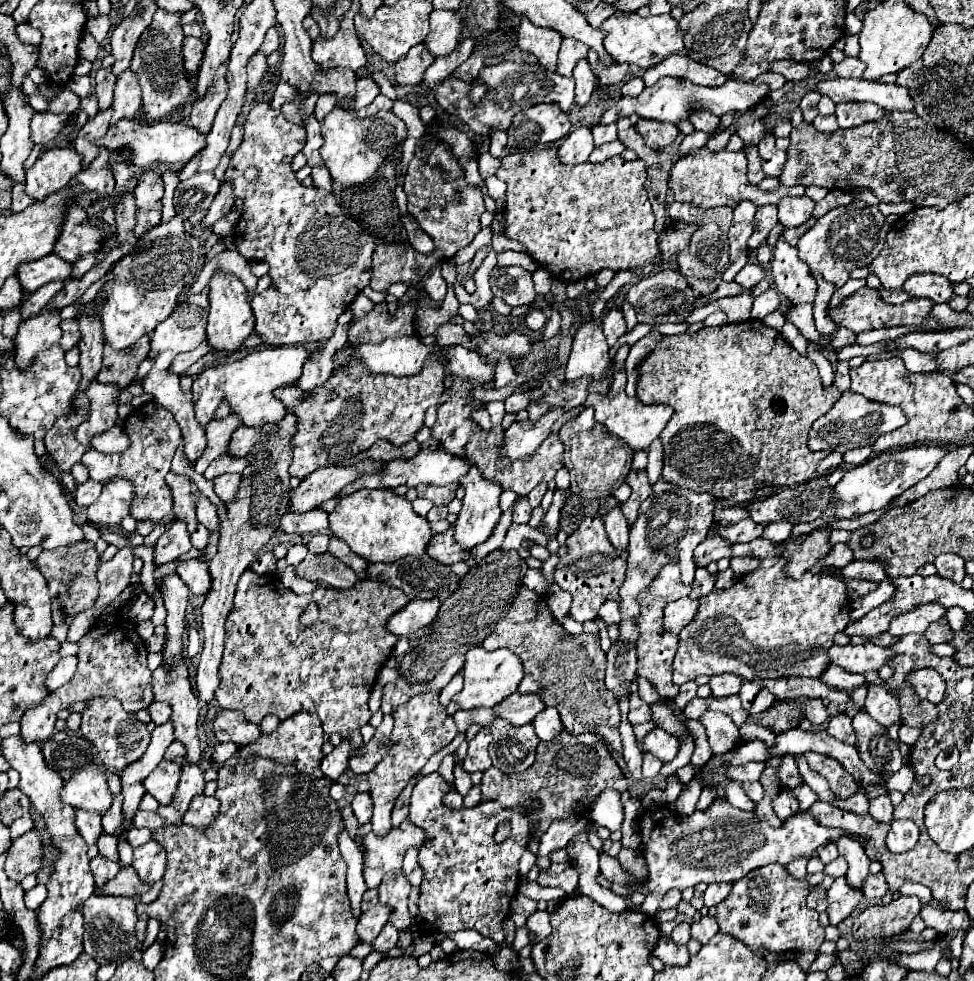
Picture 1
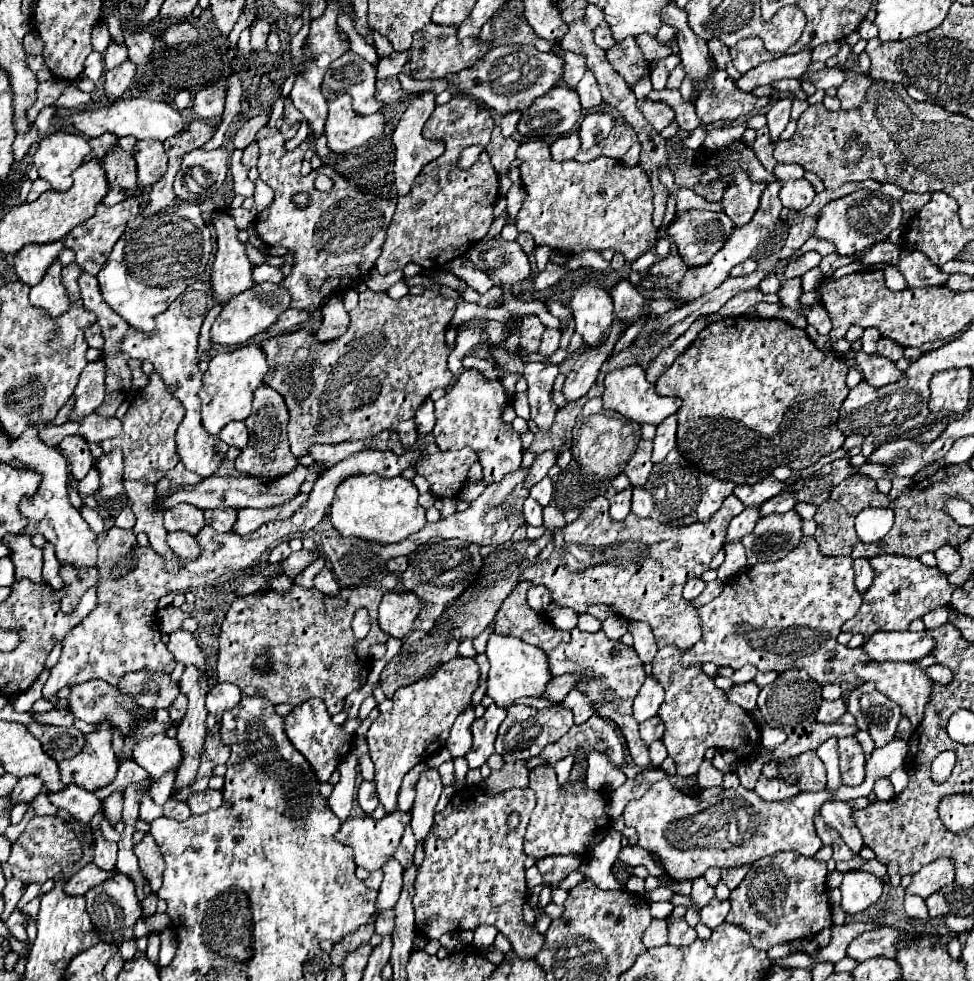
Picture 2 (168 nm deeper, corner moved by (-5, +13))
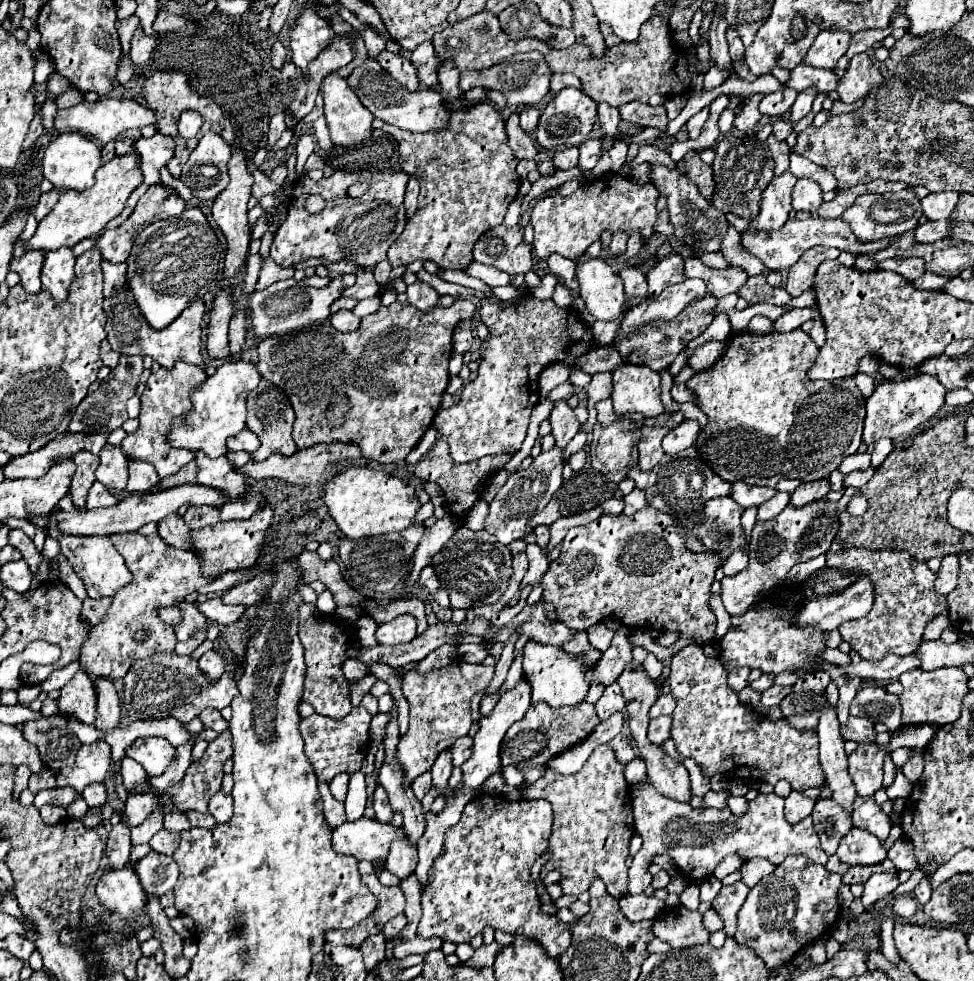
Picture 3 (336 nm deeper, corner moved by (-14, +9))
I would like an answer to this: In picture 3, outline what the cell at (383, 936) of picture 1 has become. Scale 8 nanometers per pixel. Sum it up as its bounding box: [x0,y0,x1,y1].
[384,913,406,941]

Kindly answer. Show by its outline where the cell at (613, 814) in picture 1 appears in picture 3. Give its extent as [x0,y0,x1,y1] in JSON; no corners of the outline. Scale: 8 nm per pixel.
[632,779,828,881]

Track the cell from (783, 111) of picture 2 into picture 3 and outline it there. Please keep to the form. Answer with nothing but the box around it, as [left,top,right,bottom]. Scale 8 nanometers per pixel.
[790,89,820,123]

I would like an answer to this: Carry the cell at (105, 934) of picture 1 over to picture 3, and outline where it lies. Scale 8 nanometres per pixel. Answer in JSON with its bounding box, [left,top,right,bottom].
[96,867,146,919]

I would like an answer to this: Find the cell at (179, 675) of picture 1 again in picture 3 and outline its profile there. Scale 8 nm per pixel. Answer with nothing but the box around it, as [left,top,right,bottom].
[174,601,208,639]

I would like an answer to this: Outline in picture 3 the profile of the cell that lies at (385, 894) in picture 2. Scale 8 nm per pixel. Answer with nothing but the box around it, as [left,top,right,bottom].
[386,835,418,879]

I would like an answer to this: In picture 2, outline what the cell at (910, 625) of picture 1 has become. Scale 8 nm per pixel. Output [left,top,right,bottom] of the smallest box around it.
[921,607,947,629]

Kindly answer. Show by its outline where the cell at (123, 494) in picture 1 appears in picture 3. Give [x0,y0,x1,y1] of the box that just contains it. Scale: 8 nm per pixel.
[96,445,128,491]

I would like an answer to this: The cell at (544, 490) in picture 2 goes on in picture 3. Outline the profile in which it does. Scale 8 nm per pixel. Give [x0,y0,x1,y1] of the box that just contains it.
[528,499,560,529]

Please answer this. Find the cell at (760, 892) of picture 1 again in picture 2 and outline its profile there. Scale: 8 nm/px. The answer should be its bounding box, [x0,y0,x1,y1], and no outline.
[727,851,831,949]

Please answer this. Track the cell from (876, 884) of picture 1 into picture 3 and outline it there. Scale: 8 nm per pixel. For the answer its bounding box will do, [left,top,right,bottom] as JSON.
[842,865,882,885]

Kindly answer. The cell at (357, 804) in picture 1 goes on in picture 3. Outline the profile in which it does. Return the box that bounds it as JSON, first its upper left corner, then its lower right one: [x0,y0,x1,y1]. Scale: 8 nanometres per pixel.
[374,785,394,823]

